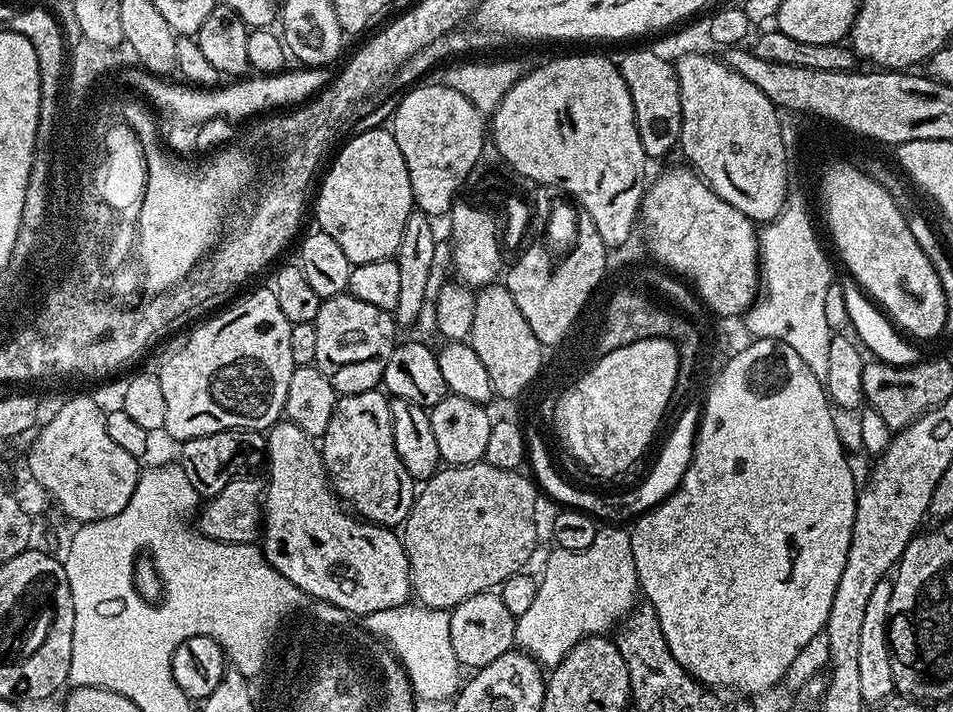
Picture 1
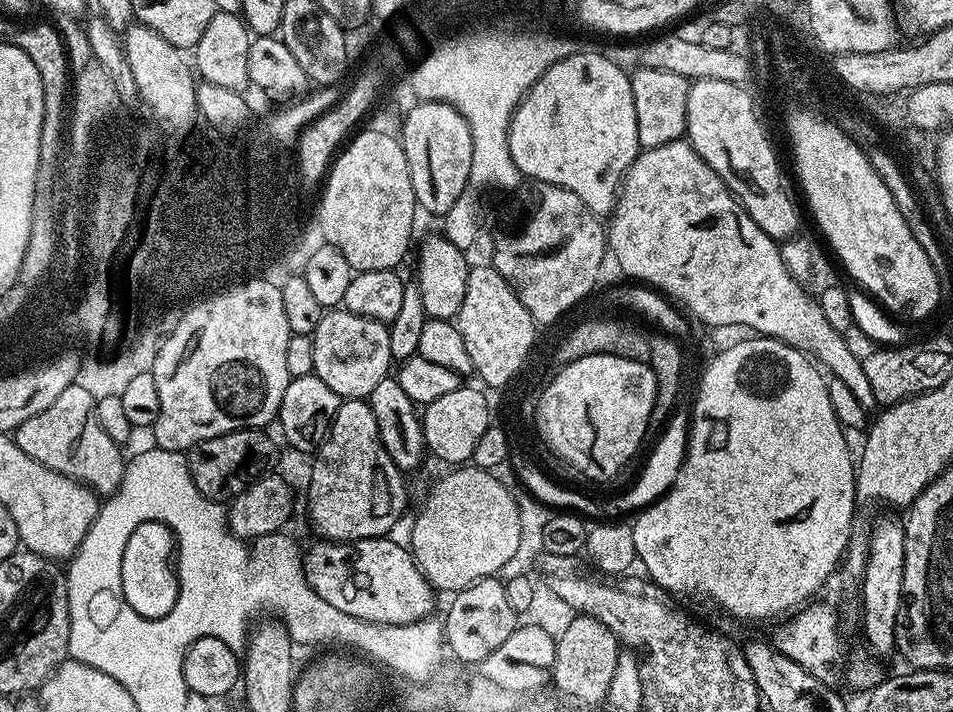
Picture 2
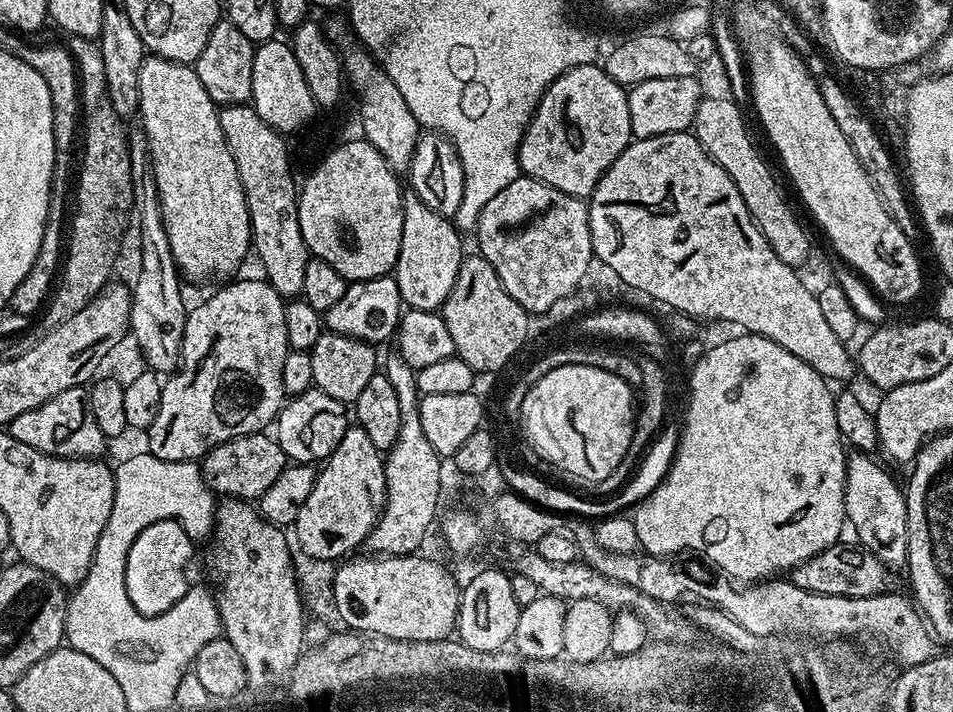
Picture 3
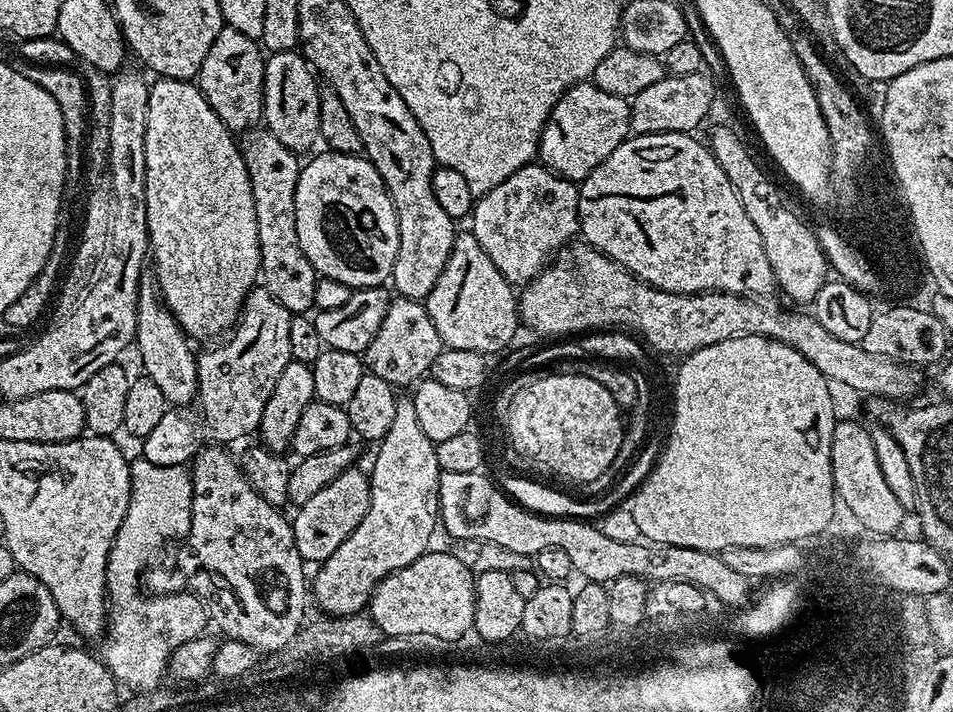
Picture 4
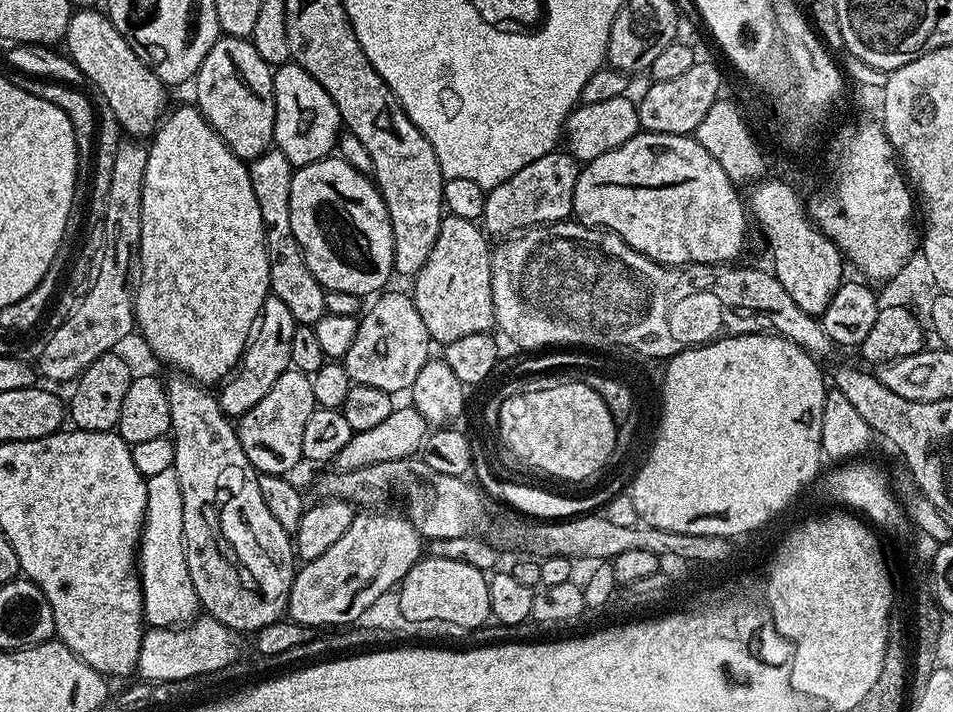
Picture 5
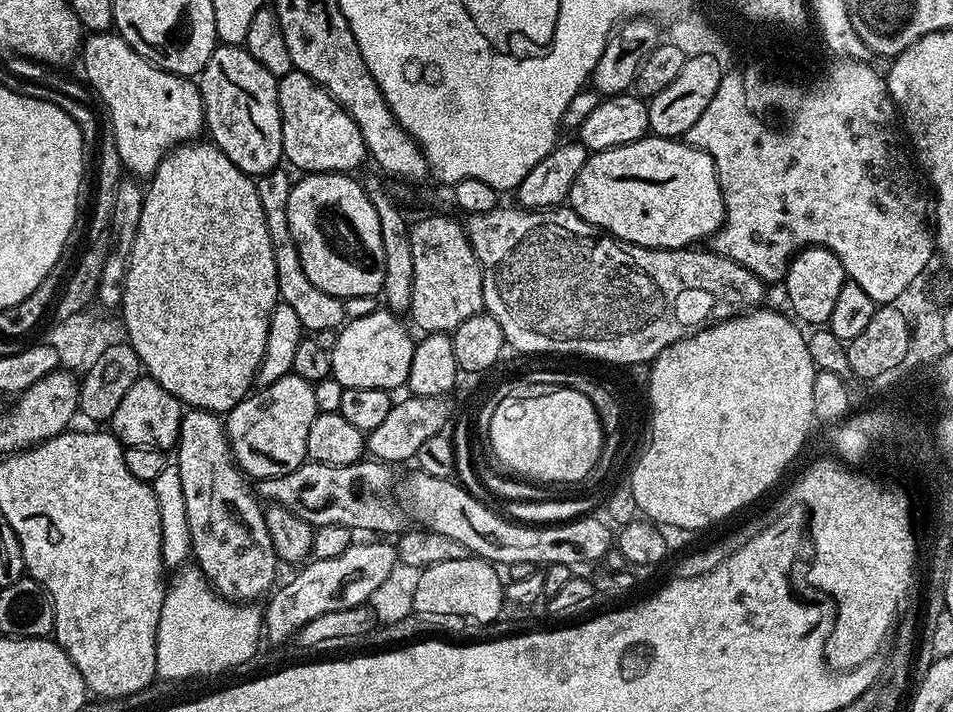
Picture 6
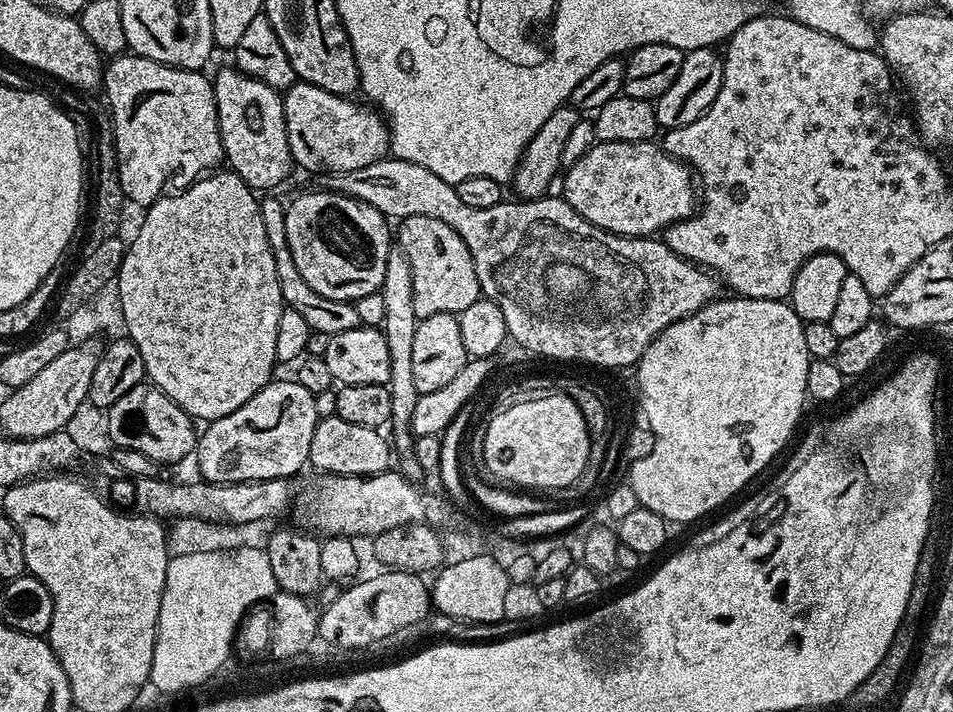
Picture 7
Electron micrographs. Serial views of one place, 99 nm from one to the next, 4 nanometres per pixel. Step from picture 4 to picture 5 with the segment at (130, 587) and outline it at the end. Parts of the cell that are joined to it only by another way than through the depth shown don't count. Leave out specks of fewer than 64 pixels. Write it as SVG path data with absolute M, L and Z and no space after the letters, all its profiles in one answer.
M176 469L147 477L144 531L138 549L138 575L144 590L144 618L154 628L174 628L192 623L201 611L184 553L182 530L182 486Z

